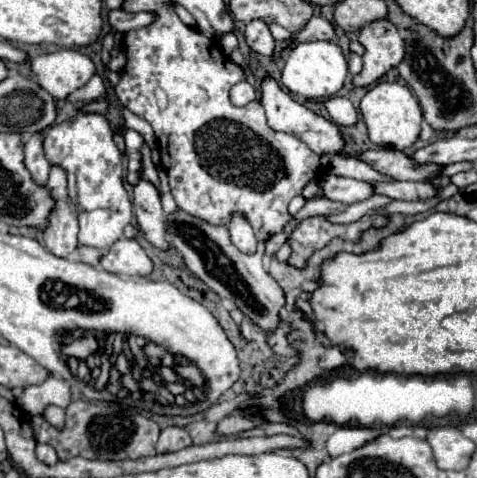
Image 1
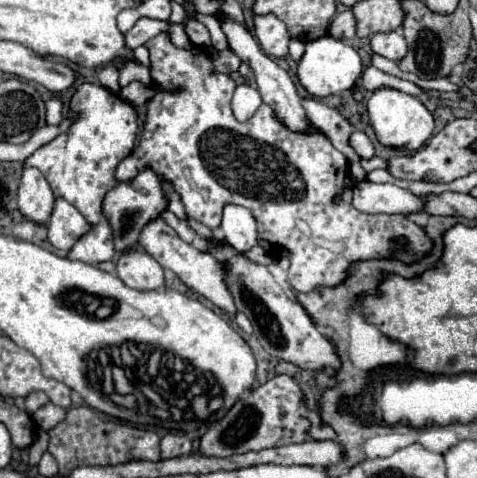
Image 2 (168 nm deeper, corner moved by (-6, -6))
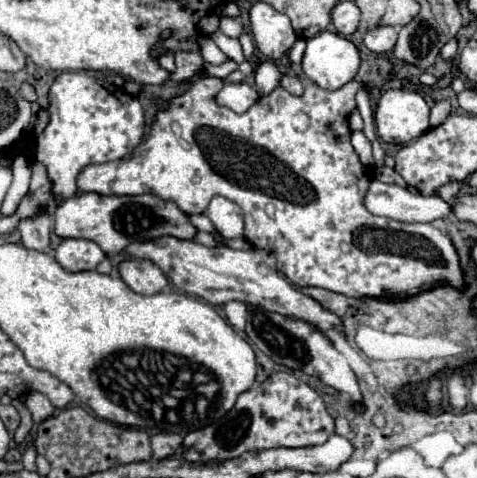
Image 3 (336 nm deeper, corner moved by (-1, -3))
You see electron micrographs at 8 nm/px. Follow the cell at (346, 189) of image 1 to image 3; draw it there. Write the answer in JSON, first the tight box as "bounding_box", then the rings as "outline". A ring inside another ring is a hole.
{"bounding_box":[364,180,452,222],"outline":[[[374,180],[368,188],[364,206],[376,214],[400,222],[434,222],[452,214],[452,204],[440,196],[414,196],[396,184]]]}

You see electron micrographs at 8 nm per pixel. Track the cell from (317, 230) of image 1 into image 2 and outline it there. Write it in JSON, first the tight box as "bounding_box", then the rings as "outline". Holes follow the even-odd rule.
{"bounding_box":[117,33,431,293],"outline":[[[159,33],[157,37],[149,39],[145,43],[145,47],[149,49],[149,57],[151,57],[151,79],[155,83],[155,87],[159,87],[159,91],[147,101],[147,117],[145,117],[145,127],[143,127],[143,133],[141,133],[141,139],[139,139],[139,145],[133,149],[133,153],[129,157],[125,157],[119,167],[117,167],[117,181],[129,181],[133,179],[143,167],[153,167],[153,171],[165,179],[169,179],[173,185],[175,185],[175,191],[181,195],[181,201],[185,205],[185,213],[187,217],[193,217],[197,219],[199,223],[207,225],[211,231],[215,231],[219,225],[221,225],[221,213],[223,213],[223,207],[233,203],[233,205],[241,205],[241,207],[247,207],[255,219],[257,219],[257,227],[259,227],[259,245],[263,249],[267,249],[267,253],[277,259],[277,257],[287,257],[291,261],[291,267],[289,267],[289,283],[295,291],[301,291],[301,293],[307,293],[307,291],[313,291],[315,287],[319,285],[325,285],[325,287],[333,287],[333,285],[339,285],[345,277],[347,277],[347,269],[353,261],[357,259],[401,259],[403,263],[413,263],[417,259],[421,259],[423,255],[427,255],[431,251],[431,241],[429,237],[425,235],[425,231],[415,225],[413,221],[409,221],[405,215],[367,215],[367,213],[361,213],[357,211],[353,205],[351,205],[351,189],[345,189],[343,187],[343,179],[347,177],[349,173],[349,163],[347,163],[347,157],[337,151],[331,141],[323,135],[323,133],[317,133],[317,135],[303,135],[303,133],[293,133],[289,131],[287,127],[283,127],[275,117],[273,117],[273,111],[269,105],[261,105],[259,111],[249,119],[249,121],[237,121],[231,113],[231,95],[235,91],[235,81],[225,75],[225,73],[217,73],[215,67],[213,67],[213,61],[211,57],[197,49],[197,47],[191,47],[191,49],[181,49],[181,47],[175,47],[171,43],[171,37],[169,33]],[[171,89],[177,89],[177,93],[171,93]],[[335,195],[341,195],[341,201],[339,203],[333,203],[333,197]]]}

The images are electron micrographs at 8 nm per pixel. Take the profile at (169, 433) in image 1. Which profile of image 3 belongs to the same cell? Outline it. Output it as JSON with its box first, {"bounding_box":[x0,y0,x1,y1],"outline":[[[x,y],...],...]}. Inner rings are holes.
{"bounding_box":[152,431,182,460],"outline":[[[160,431],[152,438],[152,452],[156,460],[170,458],[182,446],[182,436],[175,432]]]}

